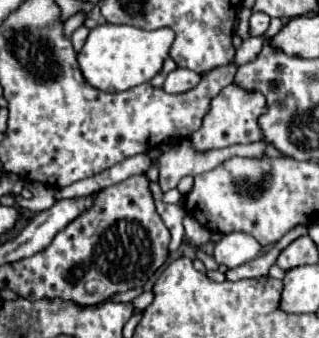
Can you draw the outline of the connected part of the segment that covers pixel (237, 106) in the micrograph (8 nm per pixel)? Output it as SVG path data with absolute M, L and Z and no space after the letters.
M229 85L211 101L211 111L205 115L201 129L195 131L189 139L193 141L193 145L199 151L219 149L219 147L235 145L235 143L261 141L263 133L257 125L257 119L261 113L265 113L265 97L261 93L257 93L257 91L247 93L237 85Z

